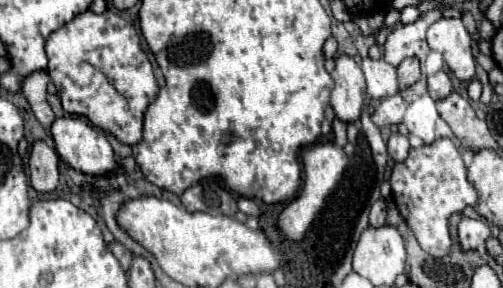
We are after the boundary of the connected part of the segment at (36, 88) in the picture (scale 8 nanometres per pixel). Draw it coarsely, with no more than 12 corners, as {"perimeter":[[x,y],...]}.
{"perimeter":[[46,72],[24,80],[22,94],[46,130],[56,118],[46,96]]}

